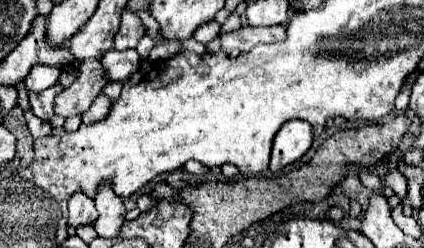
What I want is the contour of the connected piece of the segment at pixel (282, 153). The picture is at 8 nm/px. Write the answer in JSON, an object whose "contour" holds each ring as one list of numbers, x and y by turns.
{"contour":[[286,121,278,135,274,137,272,145,272,159,270,171,276,173,278,169,298,161,312,145,312,125,304,121]]}

